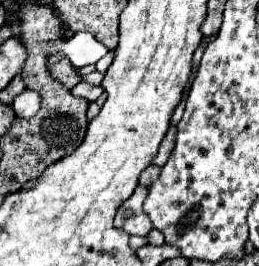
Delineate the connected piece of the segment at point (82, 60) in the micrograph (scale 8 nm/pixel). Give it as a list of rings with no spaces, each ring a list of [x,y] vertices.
[[[77,32],[71,38],[45,44],[45,52],[47,52],[47,56],[63,52],[65,56],[69,56],[69,60],[75,68],[83,68],[83,66],[89,66],[89,64],[97,64],[109,50],[103,44],[99,44],[93,38],[93,34]]]

